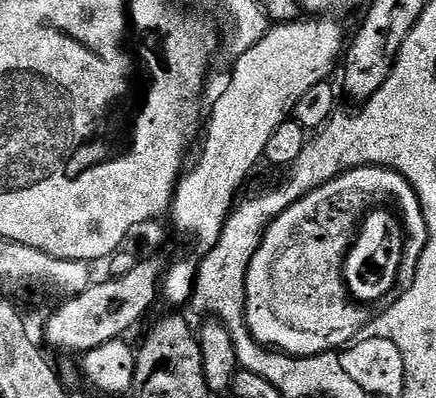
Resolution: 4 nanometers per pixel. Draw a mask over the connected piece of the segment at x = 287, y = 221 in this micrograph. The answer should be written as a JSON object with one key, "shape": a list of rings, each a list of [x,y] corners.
{"shape":[[[360,166],[348,170],[327,184],[315,188],[300,198],[287,212],[283,212],[265,230],[259,248],[247,268],[245,277],[245,327],[253,339],[266,348],[299,358],[325,354],[347,345],[359,331],[373,321],[375,303],[361,299],[348,285],[350,247],[363,232],[364,222],[376,214],[384,214],[390,221],[399,220],[394,213],[395,202],[387,192],[377,189],[381,182],[389,182],[389,171],[381,166]]]}

